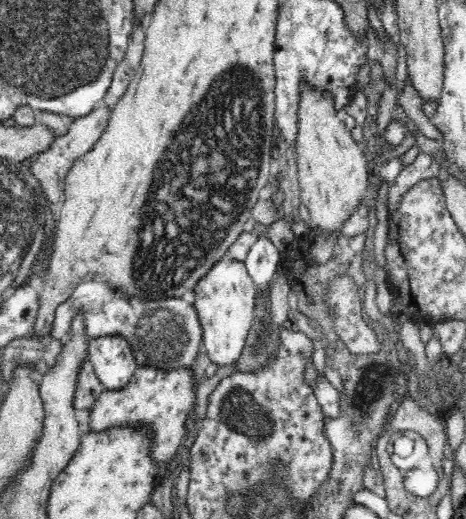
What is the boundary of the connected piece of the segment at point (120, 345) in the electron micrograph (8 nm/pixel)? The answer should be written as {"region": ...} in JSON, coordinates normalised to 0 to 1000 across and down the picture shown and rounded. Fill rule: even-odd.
{"region":[[[232,645],[193,651],[189,692],[227,751],[253,753],[288,723],[292,697],[266,649]]]}

